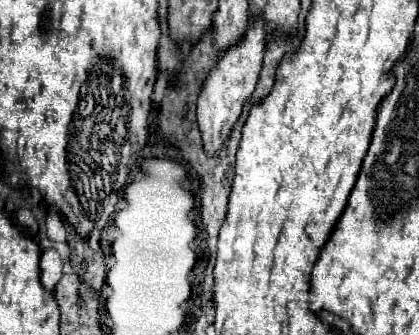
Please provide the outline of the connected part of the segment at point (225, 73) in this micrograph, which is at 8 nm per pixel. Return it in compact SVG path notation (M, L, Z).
M256 16L250 18L250 26L248 32L244 34L244 40L238 46L232 46L232 50L224 52L222 58L218 58L216 66L212 68L210 76L206 78L206 84L198 96L198 128L202 134L204 152L208 156L214 156L224 146L234 124L242 114L246 100L252 96L258 84L264 58L264 38L266 32L262 28L262 20Z

